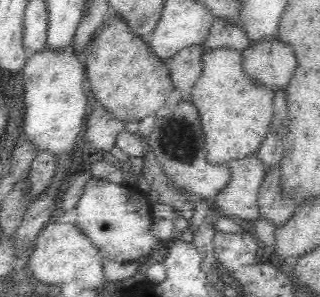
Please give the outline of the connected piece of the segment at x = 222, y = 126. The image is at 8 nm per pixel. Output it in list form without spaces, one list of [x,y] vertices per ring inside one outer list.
[[[215,48],[202,55],[202,70],[191,90],[190,99],[200,116],[206,139],[208,163],[222,164],[257,152],[274,118],[275,92],[254,83],[243,69],[241,51]]]

